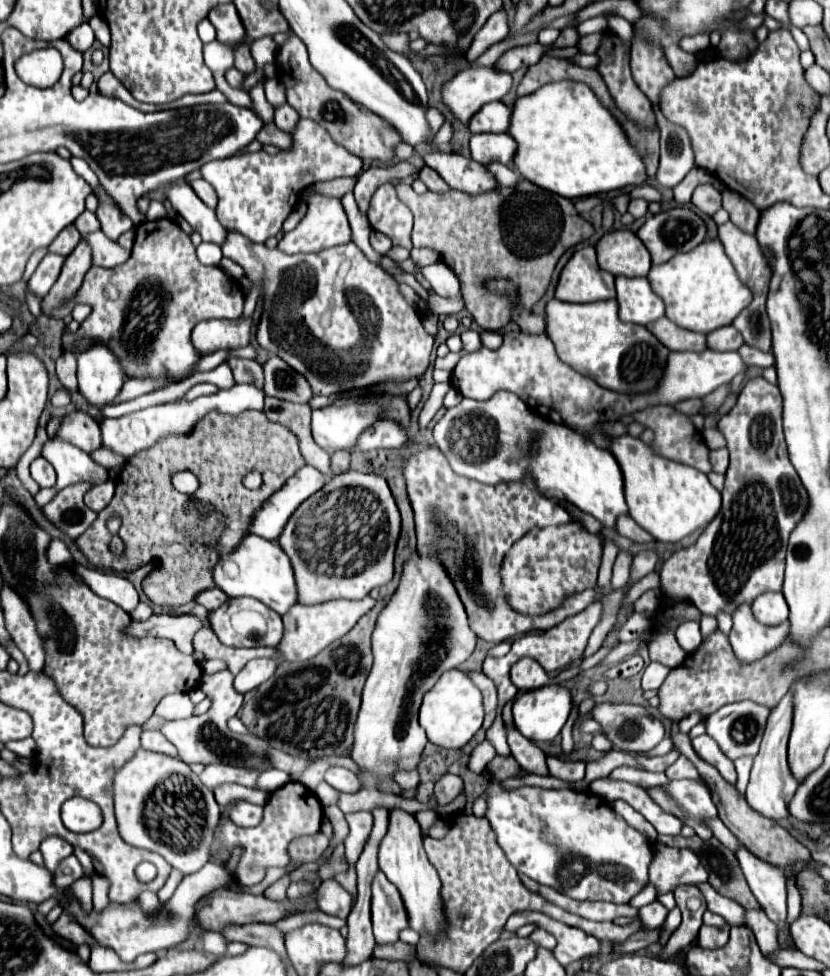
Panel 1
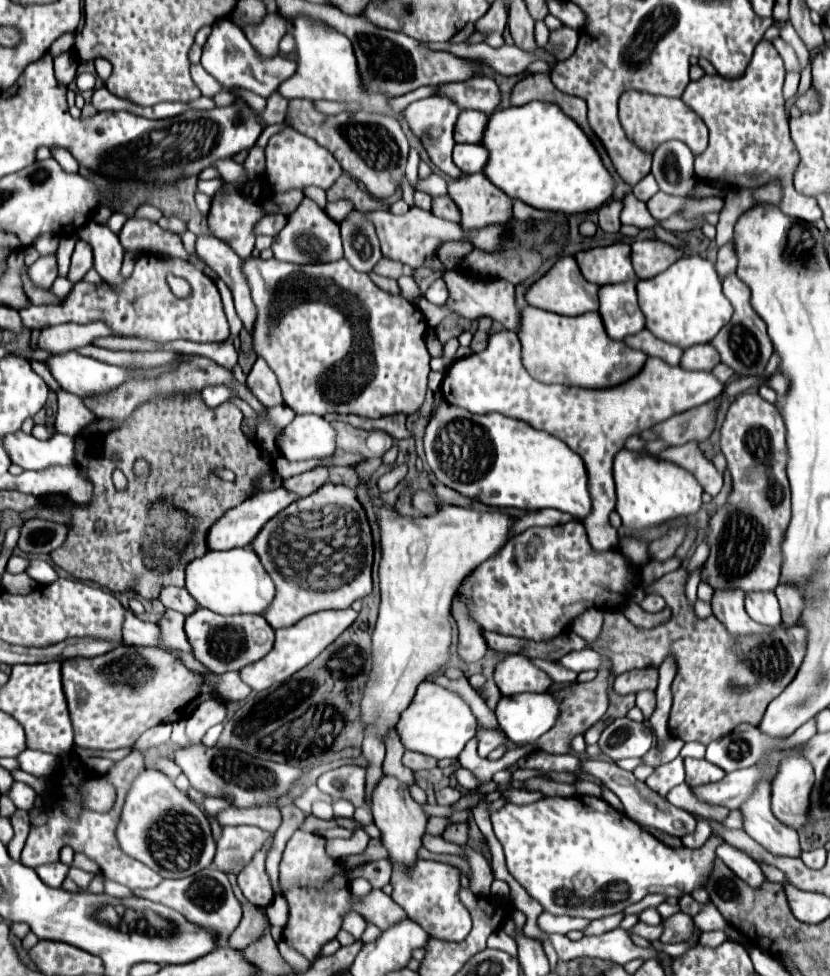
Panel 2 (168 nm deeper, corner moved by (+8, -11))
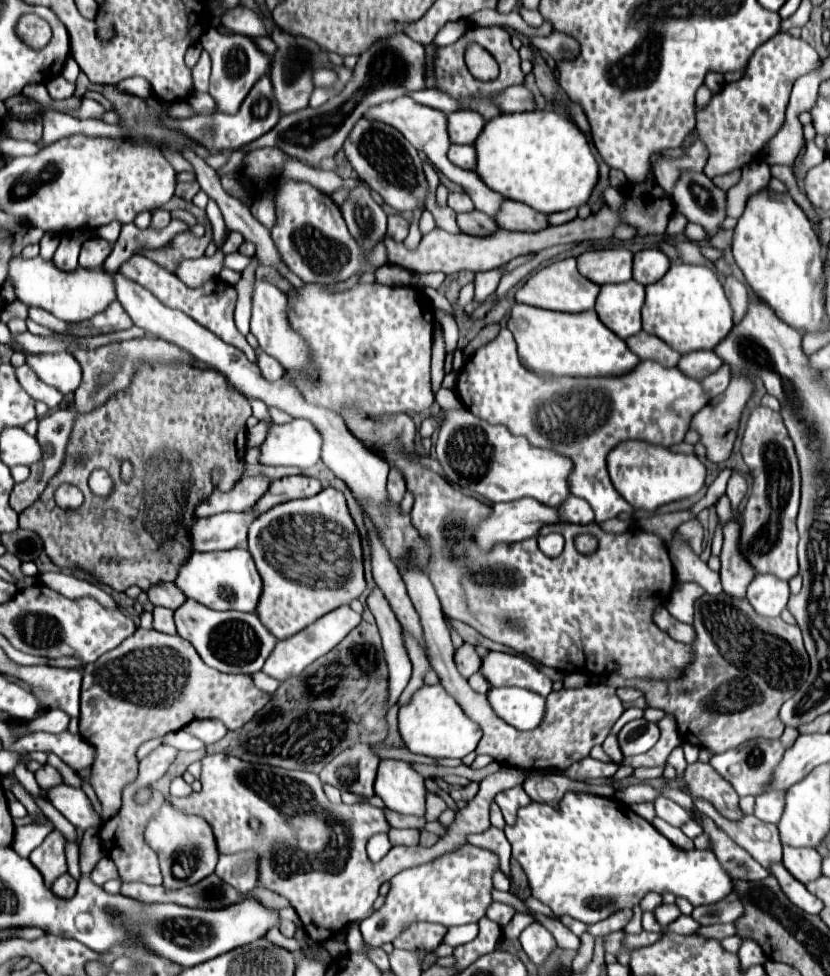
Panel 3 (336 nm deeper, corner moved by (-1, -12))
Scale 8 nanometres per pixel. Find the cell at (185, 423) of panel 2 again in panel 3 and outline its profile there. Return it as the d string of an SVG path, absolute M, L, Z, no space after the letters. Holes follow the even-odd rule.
M141 363L131 379L129 387L107 399L105 405L81 413L75 419L61 469L49 479L45 491L19 513L19 527L33 531L41 537L43 547L53 563L79 567L93 575L95 579L111 585L115 591L125 591L129 585L139 585L147 591L151 585L161 581L175 581L179 567L191 555L189 527L193 523L193 509L213 491L211 471L221 471L221 481L217 489L229 491L243 475L243 455L245 455L245 421L251 415L249 401L227 387L225 377L211 369L197 369L187 363ZM77 453L85 457L83 465L75 463ZM129 461L133 465L135 477L129 483L119 479L121 463ZM105 469L113 479L113 491L107 497L97 497L91 493L87 479L91 471ZM61 483L71 483L83 491L83 505L77 509L61 509L53 493Z

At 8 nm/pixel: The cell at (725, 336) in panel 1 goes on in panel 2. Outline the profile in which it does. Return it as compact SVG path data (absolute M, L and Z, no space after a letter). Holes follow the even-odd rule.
M700 344L684 350L680 366L686 370L712 370L716 364L720 364L718 350L712 344Z

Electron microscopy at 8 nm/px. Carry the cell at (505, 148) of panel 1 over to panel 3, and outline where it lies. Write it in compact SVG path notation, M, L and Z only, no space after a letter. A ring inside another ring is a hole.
M451 145L447 151L447 159L461 169L475 169L475 149L471 145Z

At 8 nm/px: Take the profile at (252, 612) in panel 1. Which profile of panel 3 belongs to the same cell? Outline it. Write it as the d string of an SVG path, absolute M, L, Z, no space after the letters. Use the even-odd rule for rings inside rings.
M185 601L175 611L177 633L191 641L201 659L223 673L257 673L261 671L265 659L273 651L277 639L261 625L255 613L241 611L213 611L197 601Z

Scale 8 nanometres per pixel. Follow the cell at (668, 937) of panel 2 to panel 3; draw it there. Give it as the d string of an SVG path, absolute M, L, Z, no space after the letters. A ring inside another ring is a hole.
M717 923L717 925L701 927L697 933L699 933L699 935L703 935L703 937L725 939L725 937L729 937L729 935L735 935L735 933L737 933L737 929L735 929L735 923Z

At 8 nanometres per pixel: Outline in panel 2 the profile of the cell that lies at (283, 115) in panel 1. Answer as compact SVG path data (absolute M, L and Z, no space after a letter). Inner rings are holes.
M274 92L274 96L270 96L266 100L266 108L264 112L254 112L254 116L258 118L258 122L262 122L264 126L272 126L272 124L282 124L286 118L286 104L288 100L278 96L278 92Z

